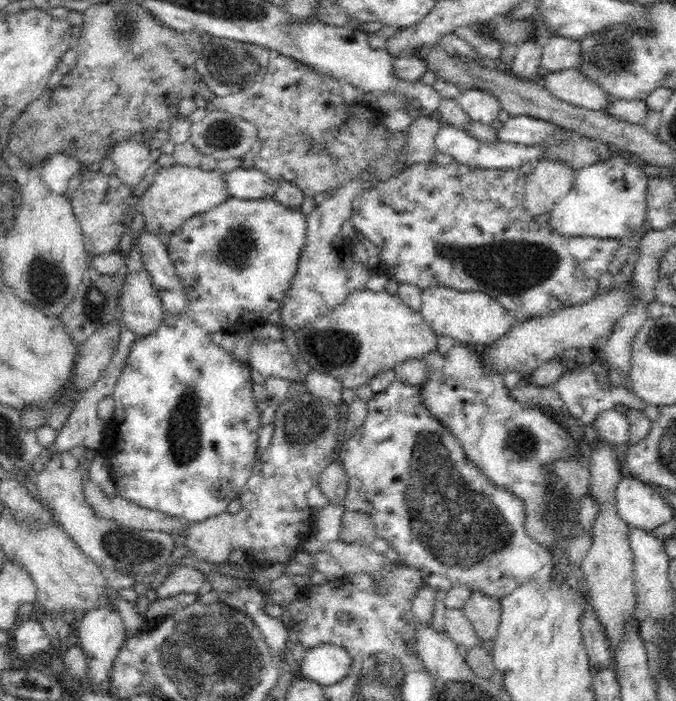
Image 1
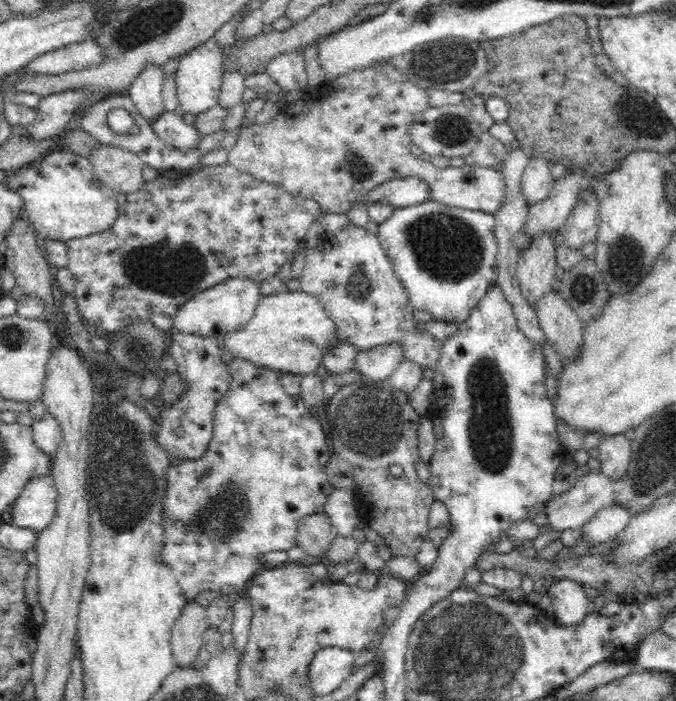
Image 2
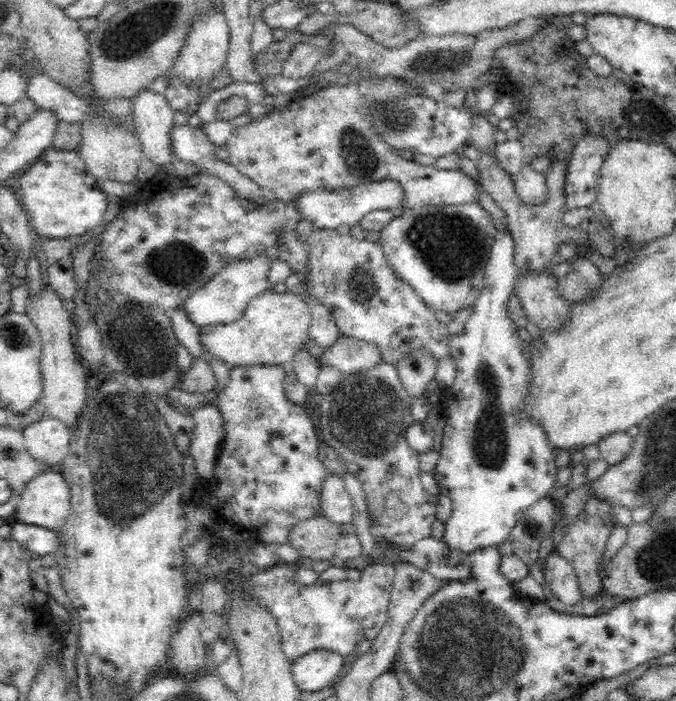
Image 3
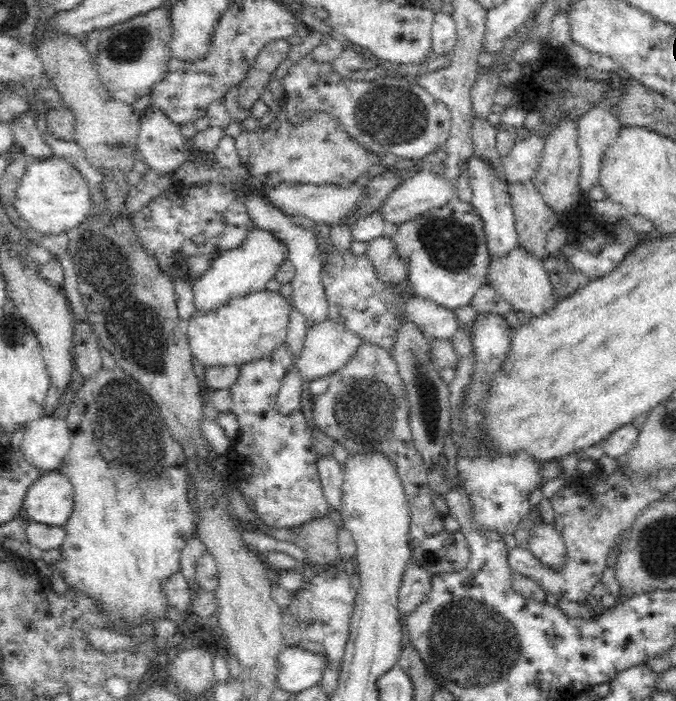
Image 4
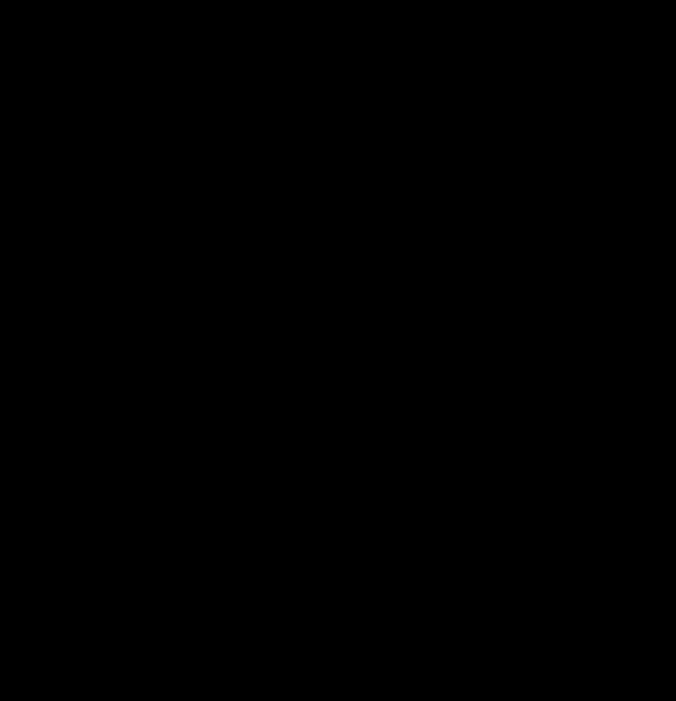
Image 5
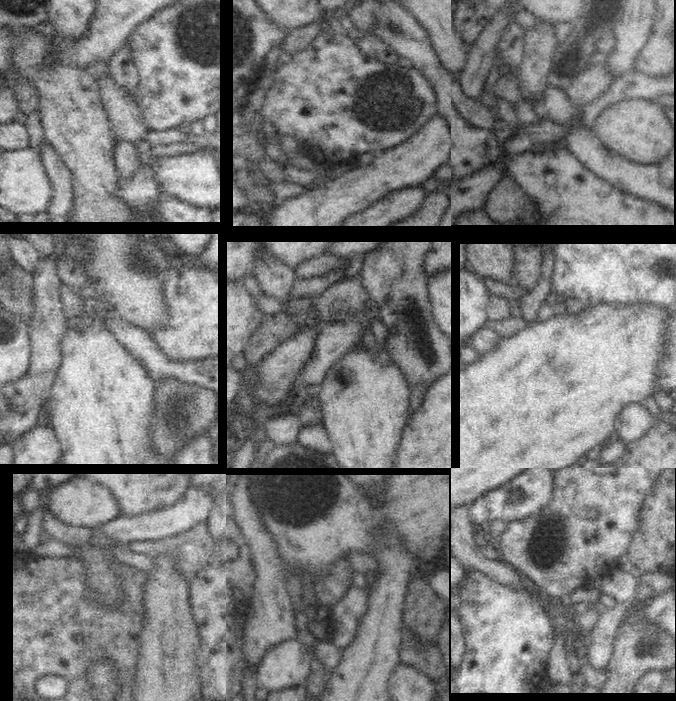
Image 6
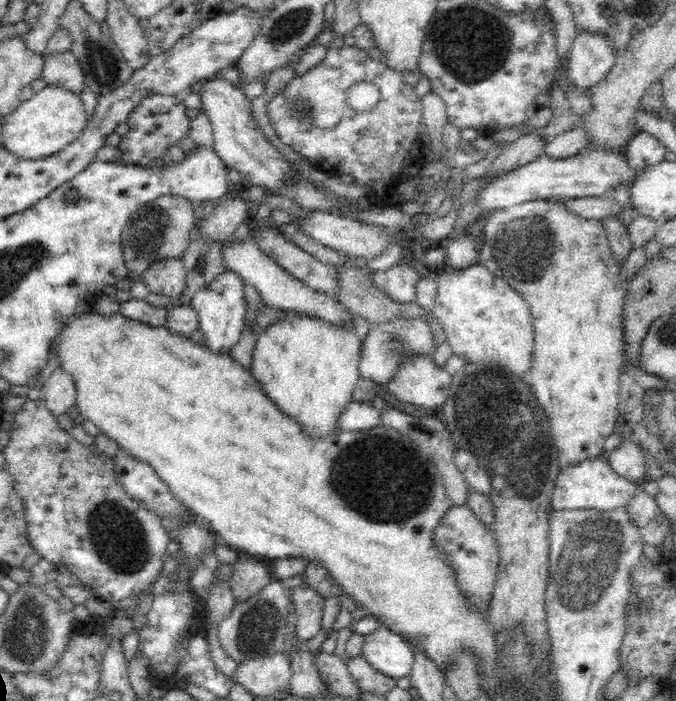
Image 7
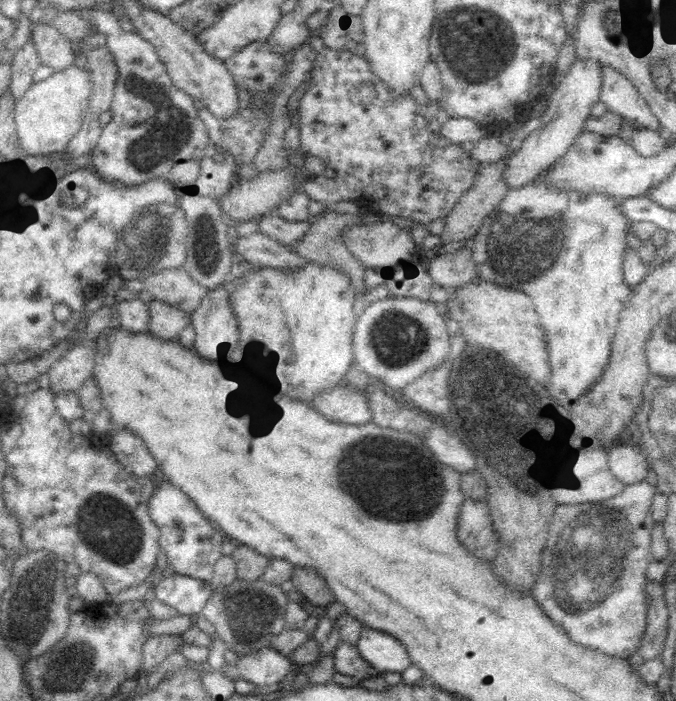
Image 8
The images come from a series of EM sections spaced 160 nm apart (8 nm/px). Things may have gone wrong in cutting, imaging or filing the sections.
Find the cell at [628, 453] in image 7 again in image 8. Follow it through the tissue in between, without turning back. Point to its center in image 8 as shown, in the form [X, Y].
[624, 463]

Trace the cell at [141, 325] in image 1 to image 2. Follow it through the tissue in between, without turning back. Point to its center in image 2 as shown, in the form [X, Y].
[537, 268]

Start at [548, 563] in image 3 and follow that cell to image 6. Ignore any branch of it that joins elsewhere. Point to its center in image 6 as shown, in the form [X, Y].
[527, 494]

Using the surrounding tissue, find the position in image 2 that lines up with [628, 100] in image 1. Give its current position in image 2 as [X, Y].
[47, 100]

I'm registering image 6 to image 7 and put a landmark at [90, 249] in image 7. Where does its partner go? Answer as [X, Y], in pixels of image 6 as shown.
[594, 259]

